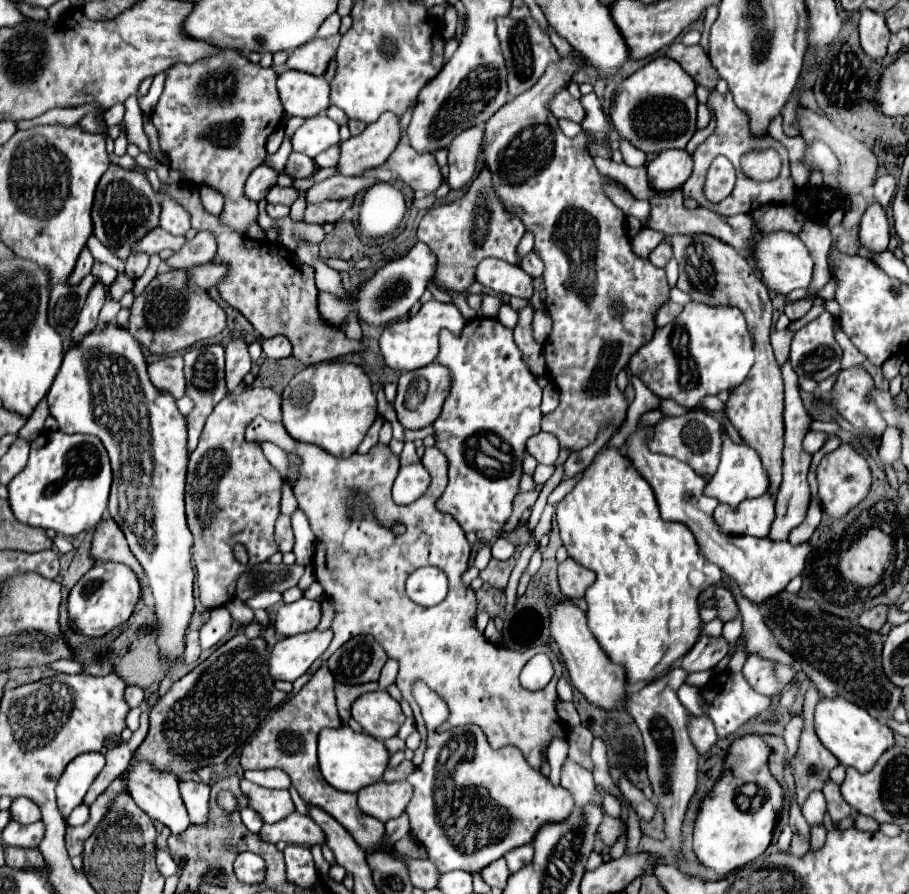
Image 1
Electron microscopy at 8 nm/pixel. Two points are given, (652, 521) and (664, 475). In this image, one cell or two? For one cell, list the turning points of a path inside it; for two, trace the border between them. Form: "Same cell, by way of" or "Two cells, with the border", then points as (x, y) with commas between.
Two cells, with the border (624, 449), (624, 453), (632, 462), (633, 467), (654, 491), (662, 518), (687, 524), (696, 537), (704, 556), (718, 567)

